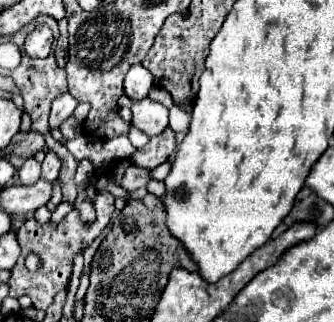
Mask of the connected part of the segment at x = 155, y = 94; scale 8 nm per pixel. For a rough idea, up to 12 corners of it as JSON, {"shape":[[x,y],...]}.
{"shape":[[152,87],[148,97],[168,109],[174,105],[170,93],[162,87]]}

